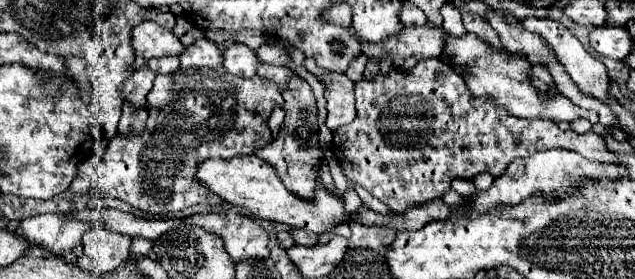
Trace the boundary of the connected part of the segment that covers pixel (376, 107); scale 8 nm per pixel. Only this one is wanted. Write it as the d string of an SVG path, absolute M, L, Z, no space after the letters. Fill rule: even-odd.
M440 57L420 61L410 73L400 73L396 69L390 71L388 77L376 75L372 81L358 81L356 83L356 119L348 125L342 125L334 131L332 151L338 163L342 165L344 175L352 181L362 185L368 193L376 199L386 203L392 211L404 211L410 205L420 205L424 201L432 201L442 197L450 191L452 181L456 177L472 181L480 173L490 173L492 177L500 177L508 163L518 157L528 157L536 151L544 149L572 149L586 159L602 161L602 163L616 163L616 159L606 151L604 139L590 133L574 133L572 129L560 129L556 121L548 119L520 119L508 115L506 111L482 101L474 99L464 79Z

